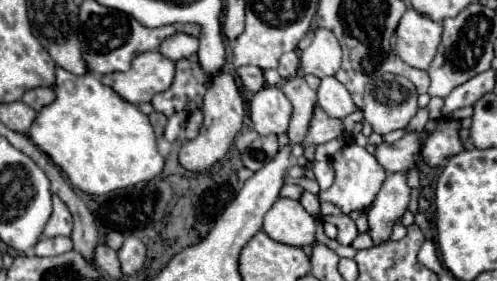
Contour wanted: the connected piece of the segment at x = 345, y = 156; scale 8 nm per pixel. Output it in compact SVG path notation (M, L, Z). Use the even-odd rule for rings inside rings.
M348 142L348 144L344 144L344 148L340 152L336 152L332 156L332 166L336 172L336 180L326 192L320 192L320 200L336 204L344 214L348 214L352 210L368 208L374 202L374 198L386 178L386 170L378 164L376 156L372 156L366 148L358 146L356 142Z

